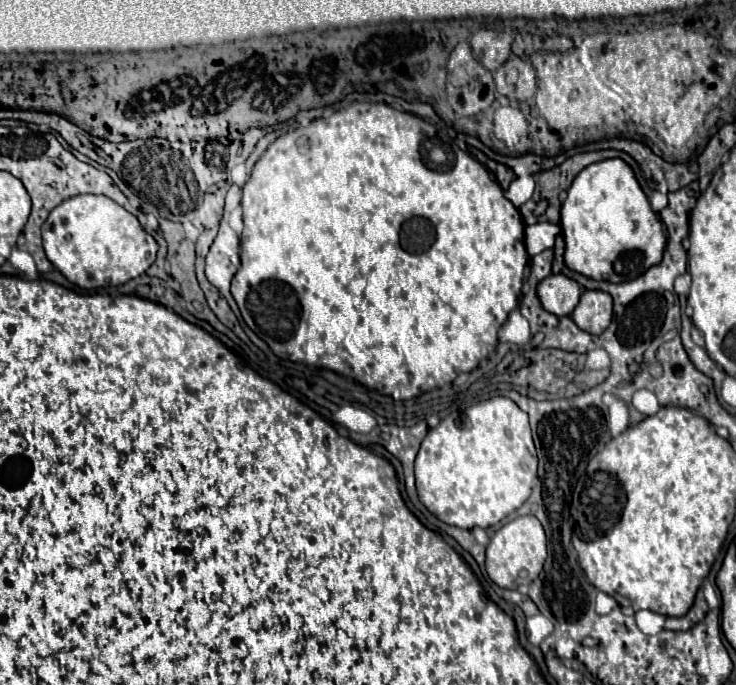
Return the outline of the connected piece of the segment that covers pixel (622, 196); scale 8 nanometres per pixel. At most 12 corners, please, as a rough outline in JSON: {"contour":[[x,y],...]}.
{"contour":[[587,165],[561,207],[565,265],[623,283],[667,235],[633,169]]}

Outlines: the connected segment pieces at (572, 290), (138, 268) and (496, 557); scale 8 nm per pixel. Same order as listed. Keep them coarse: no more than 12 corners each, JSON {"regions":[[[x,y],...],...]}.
{"regions":[[[565,275],[537,285],[541,305],[563,317],[577,307],[581,289]],[[105,195],[43,223],[47,259],[83,289],[145,273],[155,239]],[[533,515],[505,523],[485,569],[503,589],[543,569],[547,537]]]}

